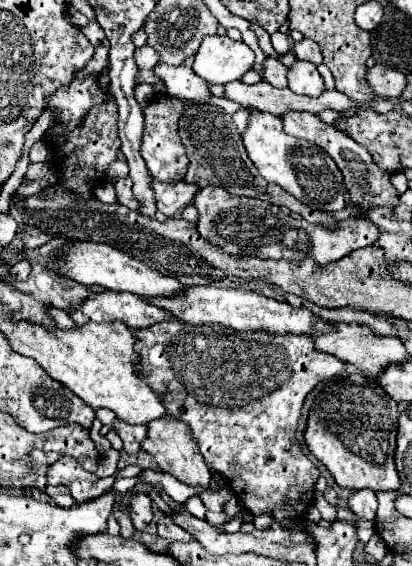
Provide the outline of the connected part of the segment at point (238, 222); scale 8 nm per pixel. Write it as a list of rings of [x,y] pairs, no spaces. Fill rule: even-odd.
[[[206,186],[194,196],[194,206],[198,208],[198,232],[218,248],[228,254],[246,254],[272,260],[302,260],[314,258],[318,264],[328,264],[340,260],[356,248],[372,246],[378,238],[376,226],[364,218],[348,218],[338,222],[336,230],[326,230],[314,226],[306,220],[296,220],[286,216],[278,206],[254,198],[232,196],[222,186]]]

